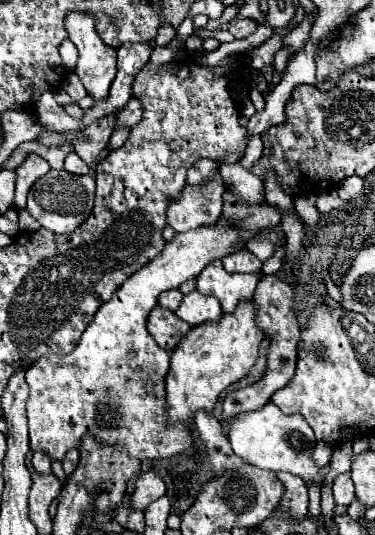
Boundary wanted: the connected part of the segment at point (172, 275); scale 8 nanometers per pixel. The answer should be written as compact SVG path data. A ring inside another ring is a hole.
M223 215L213 227L197 227L193 231L177 233L175 239L165 243L157 259L151 259L145 267L141 267L137 273L125 279L125 283L113 293L113 297L97 309L93 321L87 325L85 333L81 335L77 347L71 353L41 355L41 359L37 359L27 369L27 417L31 449L43 451L51 459L61 461L69 449L77 449L81 445L81 437L85 433L95 435L101 443L107 445L123 445L127 453L137 457L139 461L159 461L191 449L195 443L193 433L185 431L181 423L169 423L169 415L165 415L165 375L169 371L169 353L157 347L157 343L151 339L147 331L147 315L157 305L159 293L177 289L187 279L195 279L207 263L223 259L241 249L247 248L245 245L239 245L237 230Z

